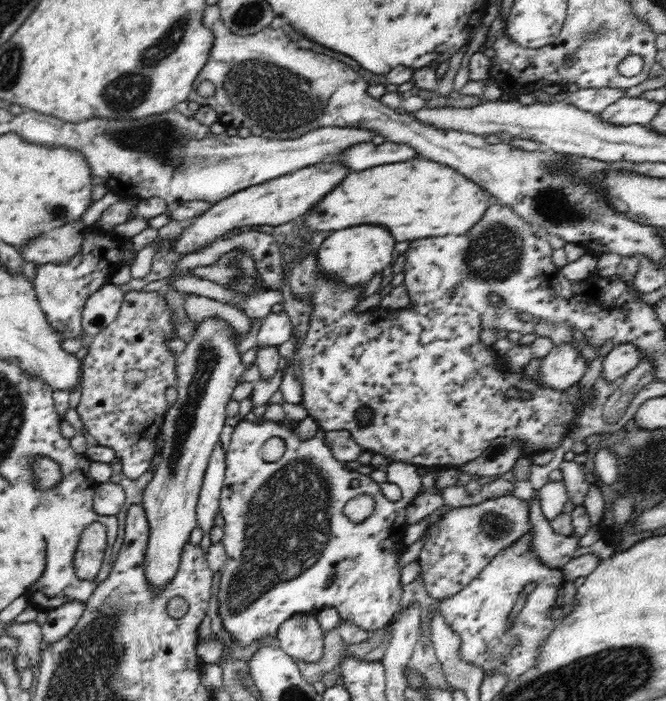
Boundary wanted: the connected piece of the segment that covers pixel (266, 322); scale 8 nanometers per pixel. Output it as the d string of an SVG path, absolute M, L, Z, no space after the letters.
M283 310L282 313L270 313L262 319L256 336L256 351L269 347L280 347L290 338L293 331L292 322Z

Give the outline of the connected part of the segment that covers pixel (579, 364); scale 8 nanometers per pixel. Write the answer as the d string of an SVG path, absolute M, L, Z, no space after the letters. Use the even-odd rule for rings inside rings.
M560 346L541 358L535 380L540 388L566 392L580 380L587 369L578 348Z

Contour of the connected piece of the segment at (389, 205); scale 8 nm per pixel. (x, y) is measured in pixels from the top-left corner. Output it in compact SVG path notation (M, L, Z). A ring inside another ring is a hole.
M420 156L360 172L351 171L339 184L304 214L302 227L308 233L332 233L350 226L374 224L386 228L394 242L466 234L494 202L489 194L460 173Z

